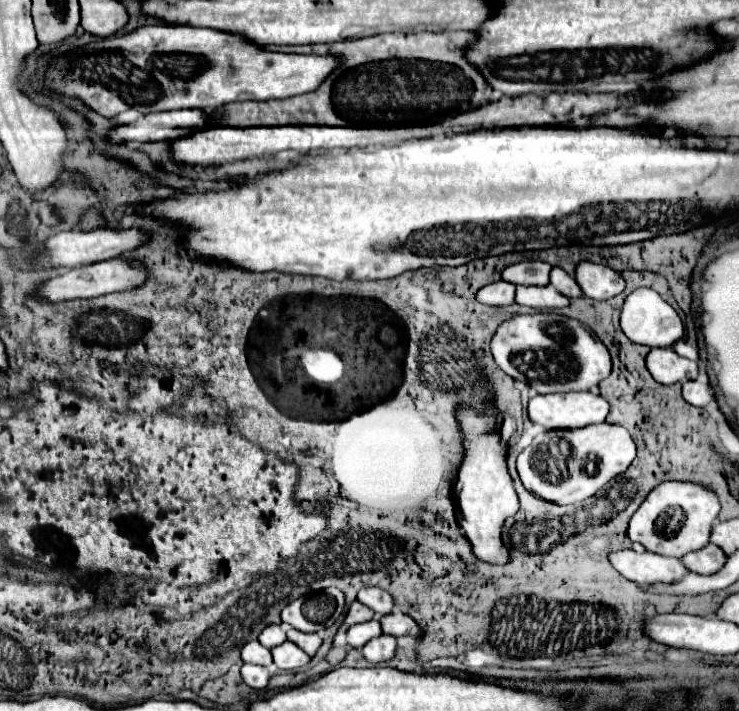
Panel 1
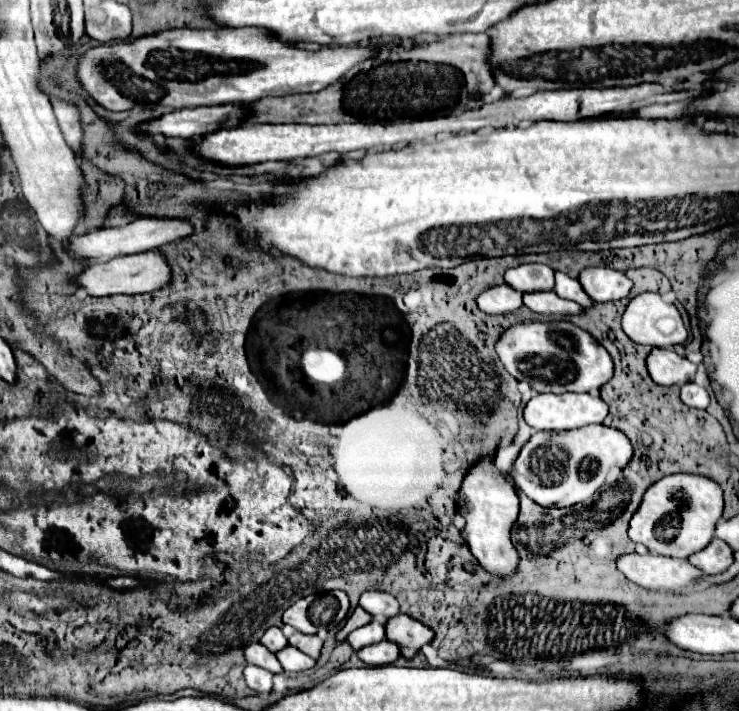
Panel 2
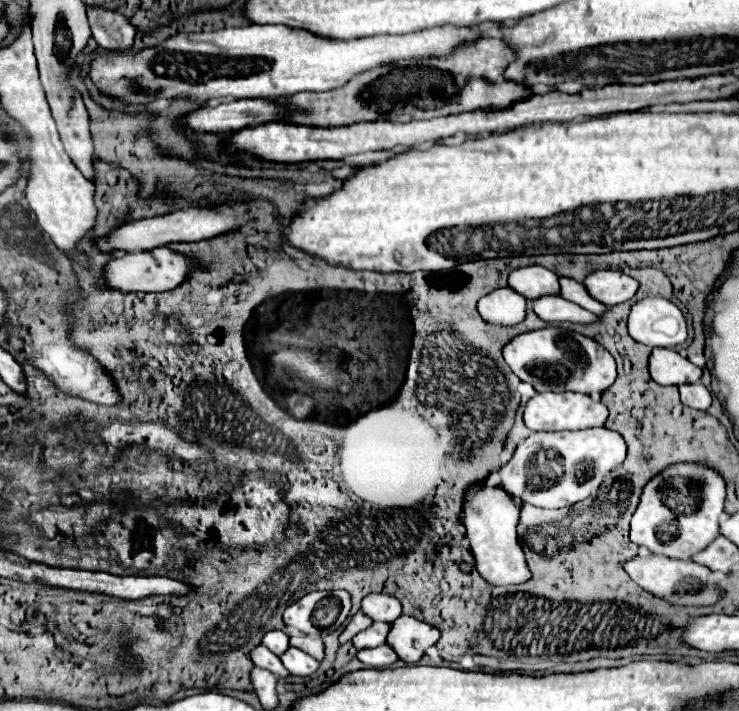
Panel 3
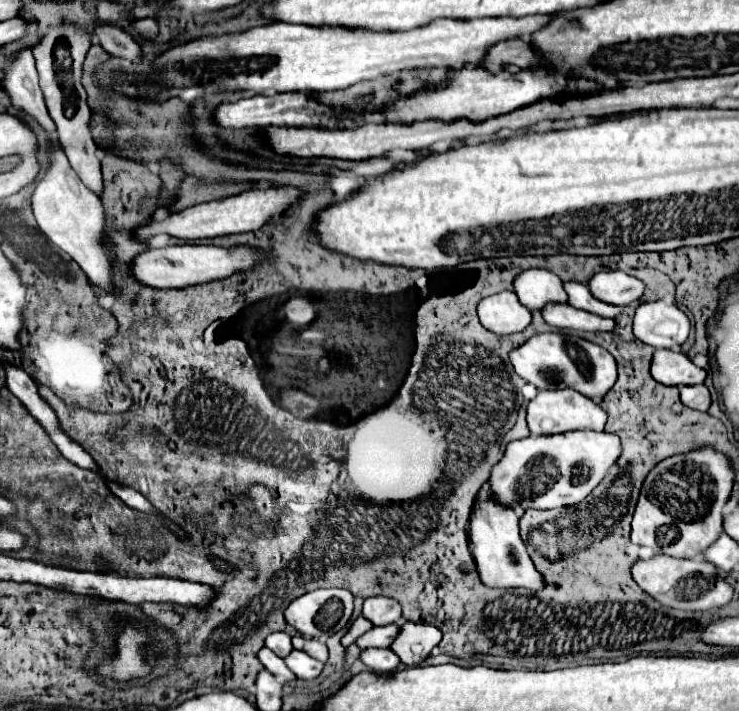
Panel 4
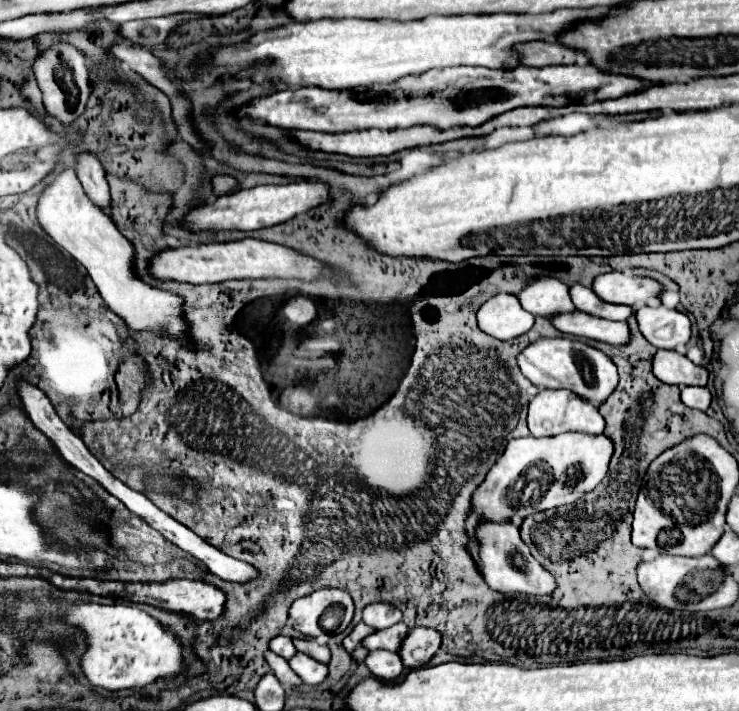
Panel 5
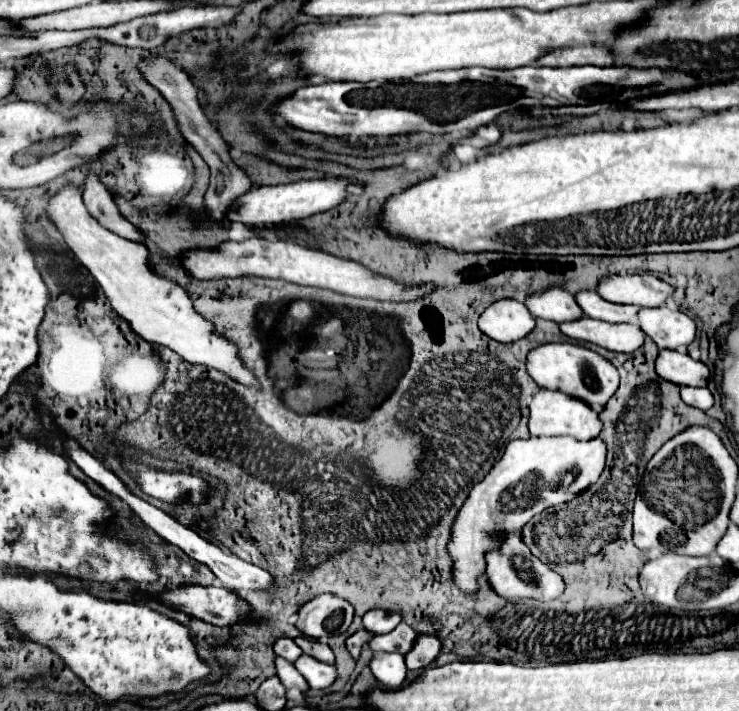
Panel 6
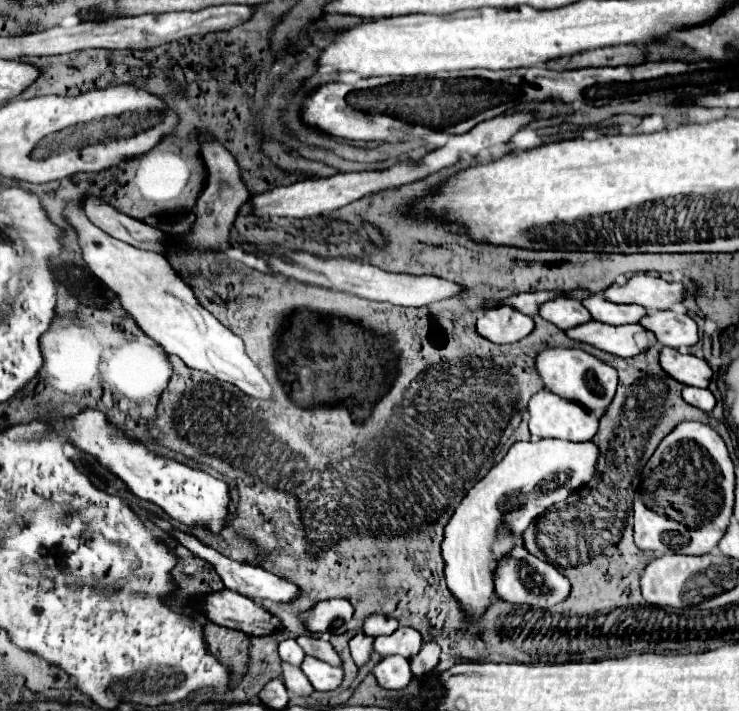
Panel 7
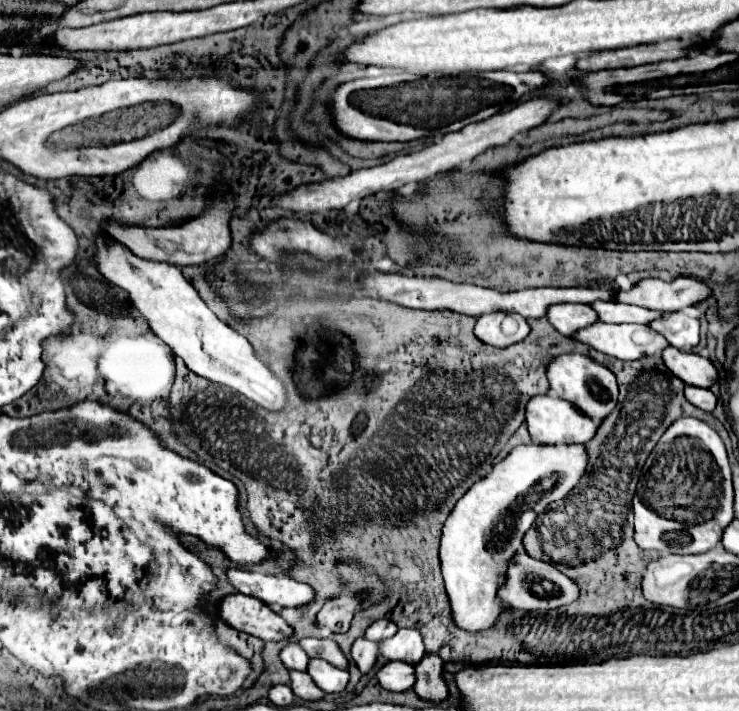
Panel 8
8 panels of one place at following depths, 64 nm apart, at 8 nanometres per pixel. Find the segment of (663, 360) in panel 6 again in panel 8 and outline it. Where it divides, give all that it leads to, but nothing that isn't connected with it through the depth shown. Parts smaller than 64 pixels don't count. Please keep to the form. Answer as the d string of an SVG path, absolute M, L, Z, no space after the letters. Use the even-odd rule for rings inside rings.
M668 346L662 352L662 360L664 360L666 368L674 376L678 376L684 384L710 388L718 380L718 372L712 366L712 362L708 358L698 356L698 354L680 352L674 346Z

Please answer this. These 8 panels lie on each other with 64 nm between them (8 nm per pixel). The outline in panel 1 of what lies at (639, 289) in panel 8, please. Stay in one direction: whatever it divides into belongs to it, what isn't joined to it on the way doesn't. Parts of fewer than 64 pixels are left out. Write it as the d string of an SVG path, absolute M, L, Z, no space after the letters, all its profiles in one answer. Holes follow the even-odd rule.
M582 260L576 264L574 278L576 278L580 290L584 292L584 296L588 296L592 300L608 300L608 298L620 294L626 284L616 270L612 270L604 264L588 262L588 260Z

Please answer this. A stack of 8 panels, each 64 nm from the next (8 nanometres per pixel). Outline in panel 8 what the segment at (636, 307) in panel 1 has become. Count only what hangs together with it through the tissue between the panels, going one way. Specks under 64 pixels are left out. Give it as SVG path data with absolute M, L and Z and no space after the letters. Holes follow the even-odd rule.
M668 312L648 324L652 330L662 334L670 346L678 350L690 350L700 342L700 322L686 312Z

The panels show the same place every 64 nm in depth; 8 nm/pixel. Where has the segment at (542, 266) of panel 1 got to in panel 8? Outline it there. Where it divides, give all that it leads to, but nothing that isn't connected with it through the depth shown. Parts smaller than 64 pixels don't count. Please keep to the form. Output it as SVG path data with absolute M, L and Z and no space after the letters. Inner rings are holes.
M554 304L546 310L548 322L564 336L570 336L578 328L586 324L594 324L598 320L596 312L588 308L588 304Z

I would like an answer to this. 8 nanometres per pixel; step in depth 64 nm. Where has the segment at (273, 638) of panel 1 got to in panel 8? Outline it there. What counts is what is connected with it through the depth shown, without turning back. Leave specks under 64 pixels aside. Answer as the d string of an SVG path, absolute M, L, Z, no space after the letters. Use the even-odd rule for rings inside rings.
M286 642L280 650L280 658L288 670L304 672L308 668L308 656L296 642Z

